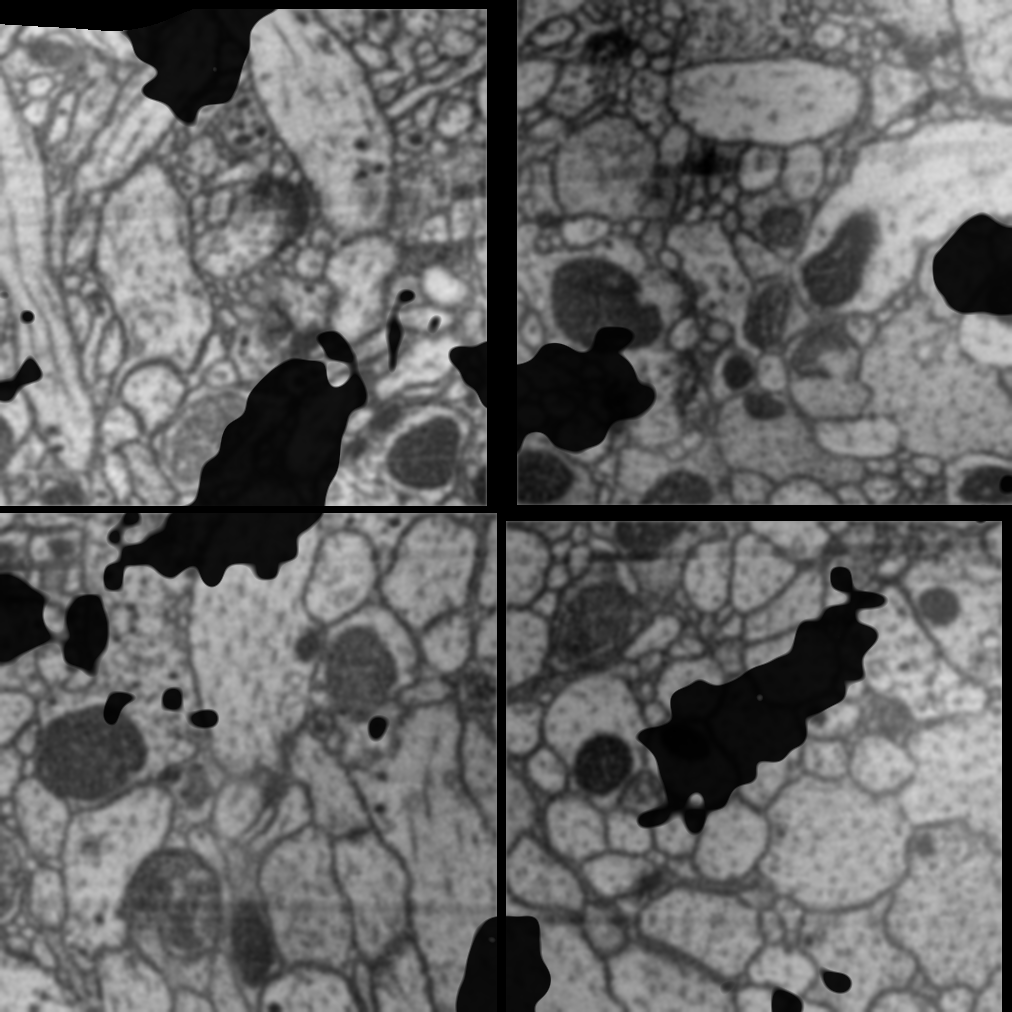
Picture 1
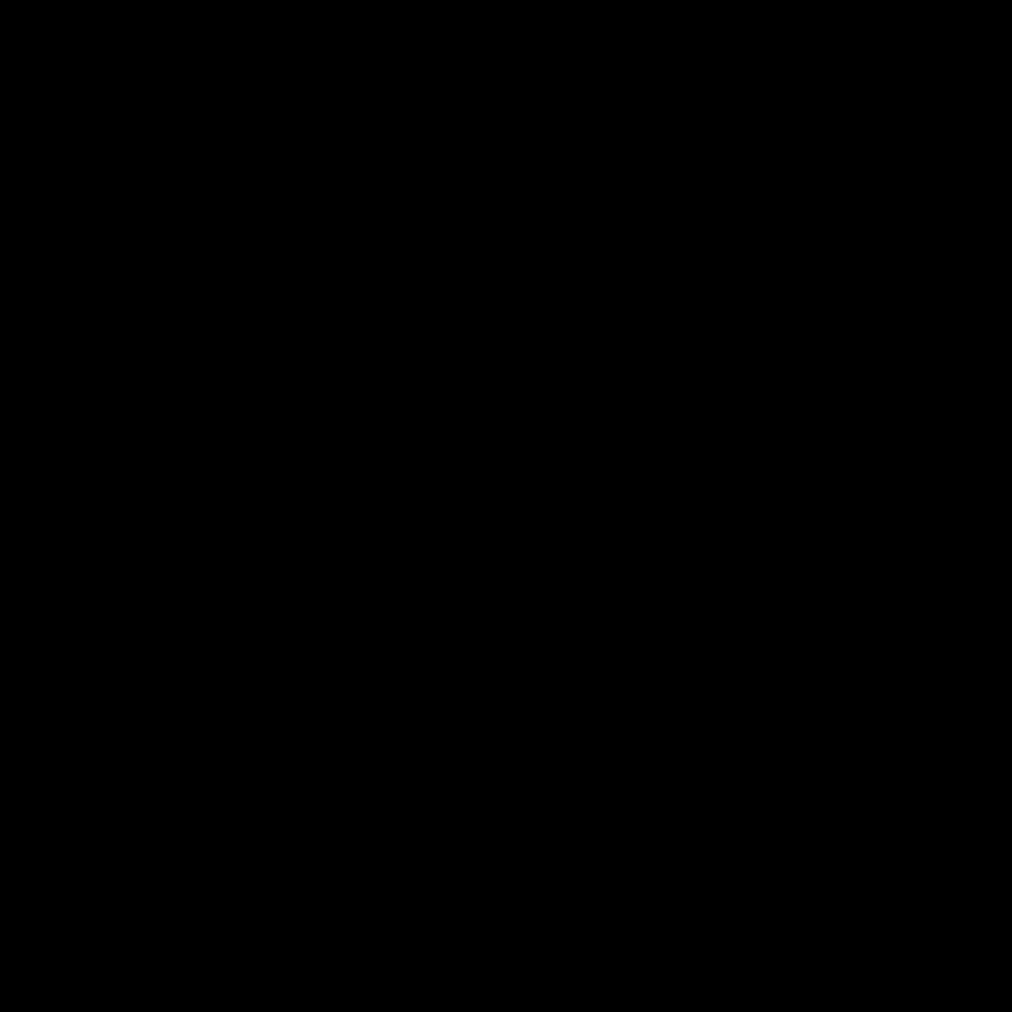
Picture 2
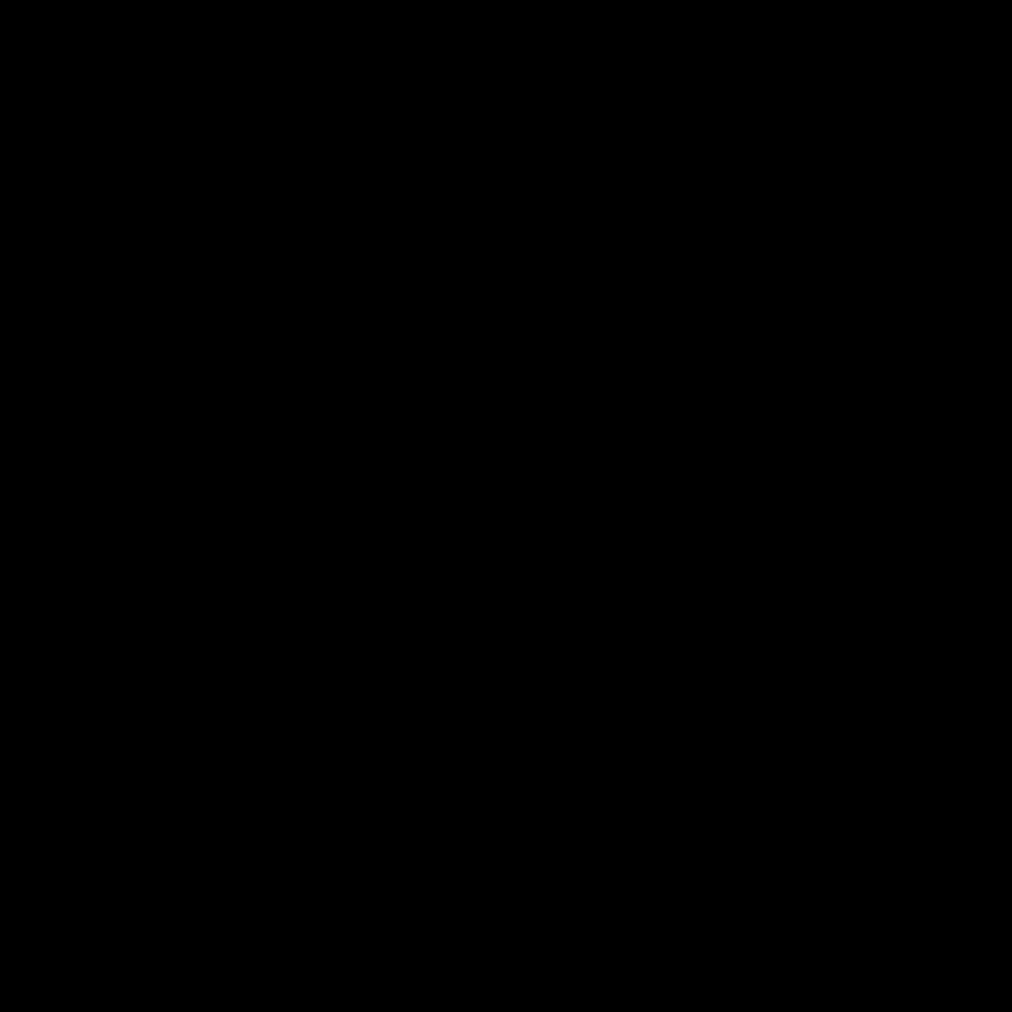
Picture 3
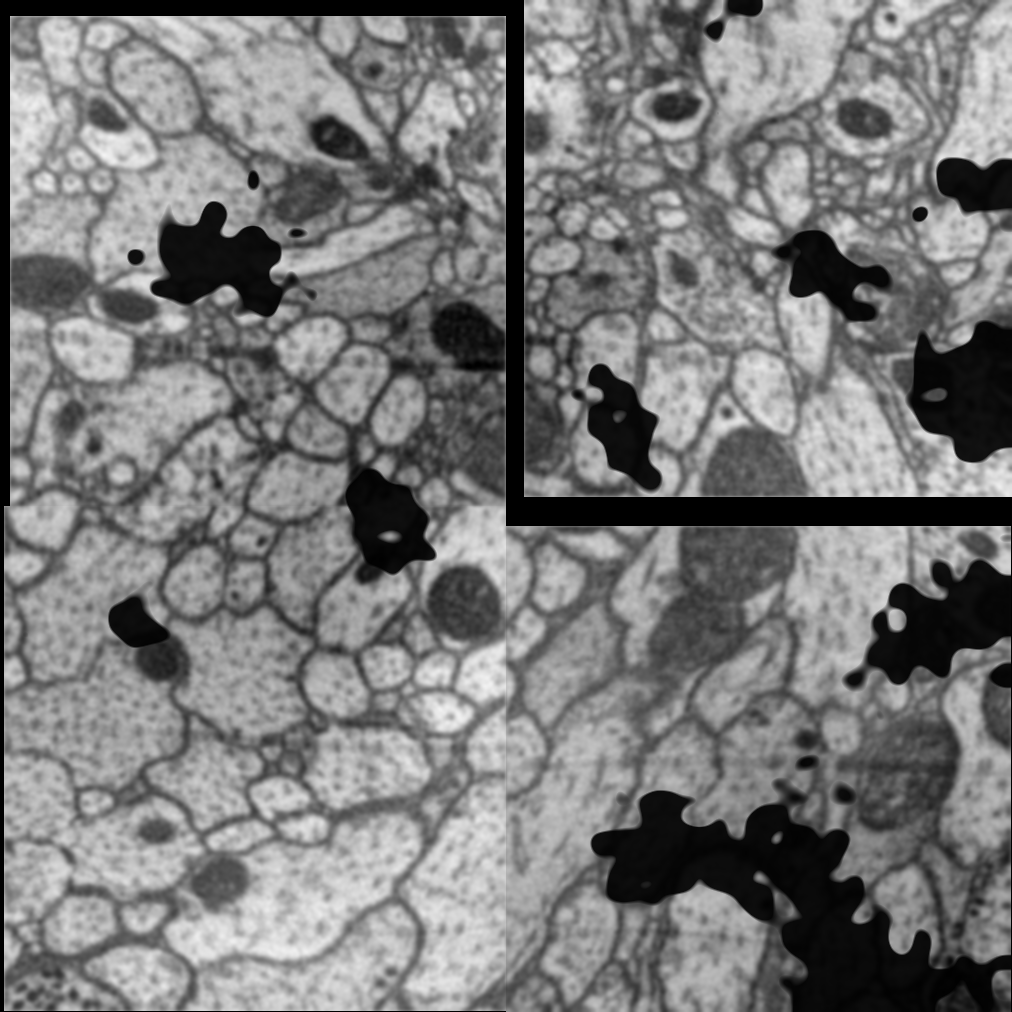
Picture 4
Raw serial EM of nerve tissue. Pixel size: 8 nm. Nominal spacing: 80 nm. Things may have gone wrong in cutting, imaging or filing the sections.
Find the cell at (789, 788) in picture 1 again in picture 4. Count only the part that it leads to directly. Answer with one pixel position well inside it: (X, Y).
(242, 675)

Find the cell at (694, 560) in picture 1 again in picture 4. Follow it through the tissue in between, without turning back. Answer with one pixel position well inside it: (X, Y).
(399, 413)

